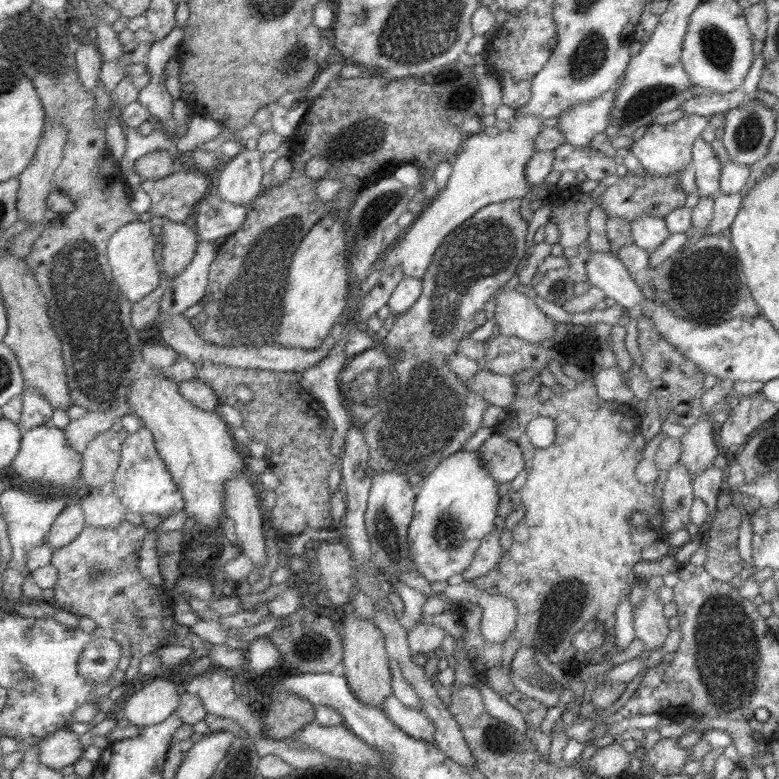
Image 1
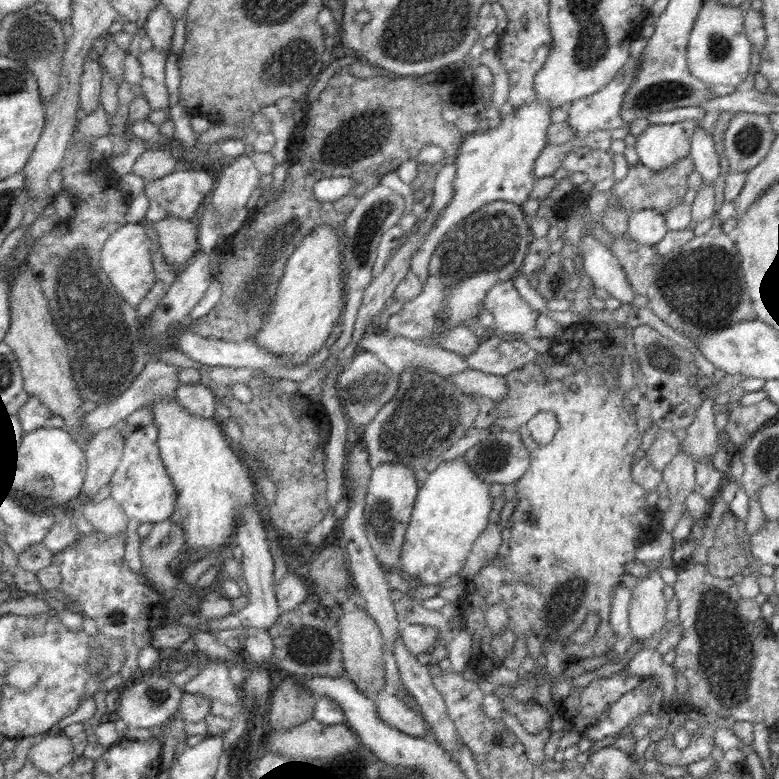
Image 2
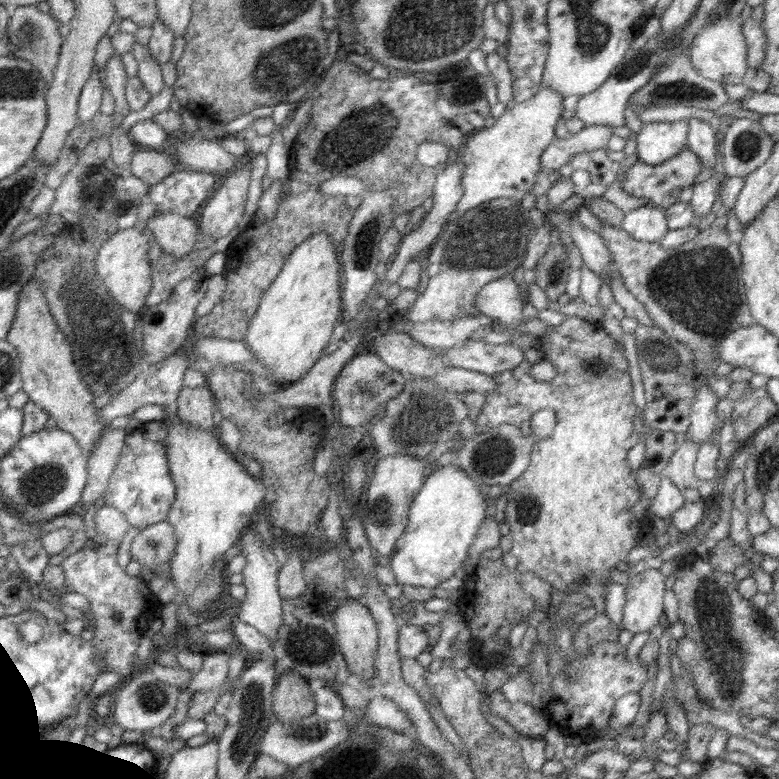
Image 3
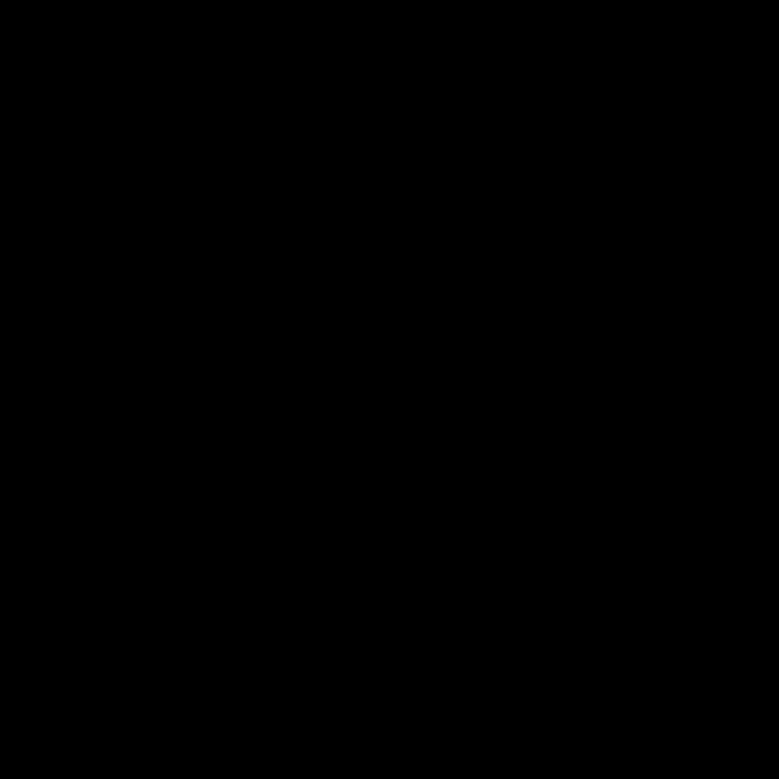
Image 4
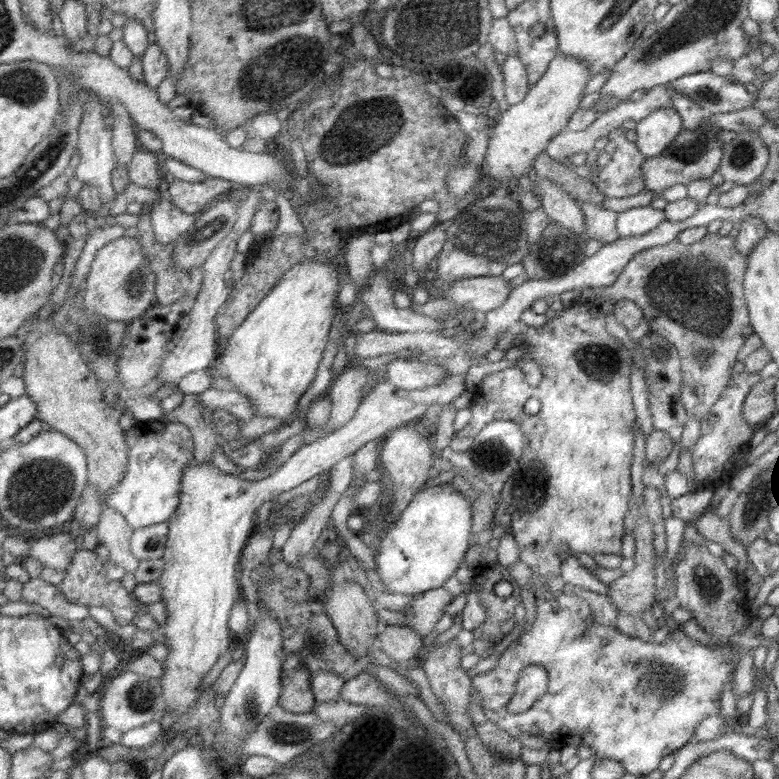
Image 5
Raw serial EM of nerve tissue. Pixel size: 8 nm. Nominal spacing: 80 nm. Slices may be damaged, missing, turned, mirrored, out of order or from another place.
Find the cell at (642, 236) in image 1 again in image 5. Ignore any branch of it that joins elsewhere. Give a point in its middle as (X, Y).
(635, 222)

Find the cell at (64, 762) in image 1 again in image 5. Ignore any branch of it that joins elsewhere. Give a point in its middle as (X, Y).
(32, 764)

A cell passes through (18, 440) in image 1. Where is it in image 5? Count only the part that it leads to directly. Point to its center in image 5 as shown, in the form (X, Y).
(18, 413)

